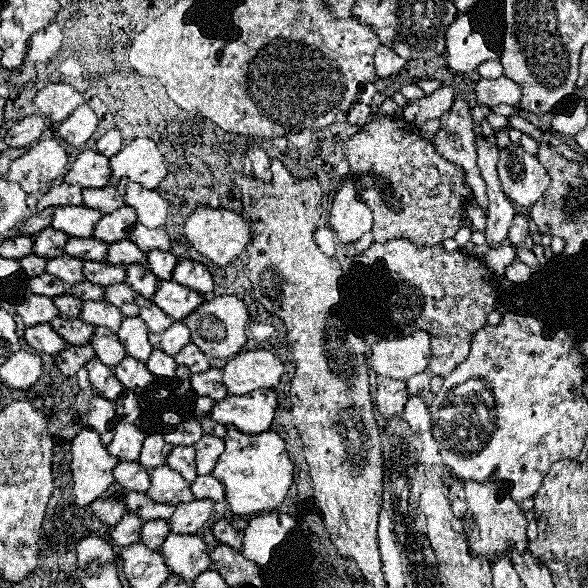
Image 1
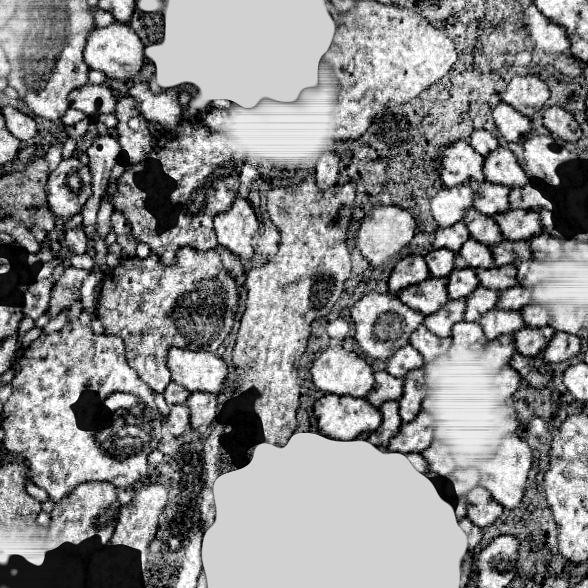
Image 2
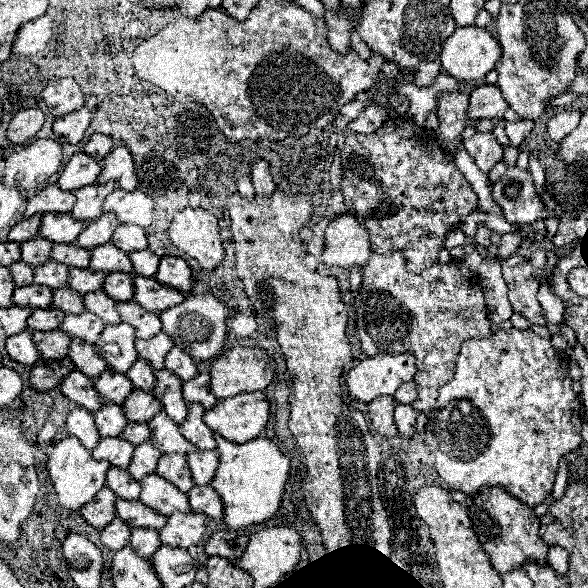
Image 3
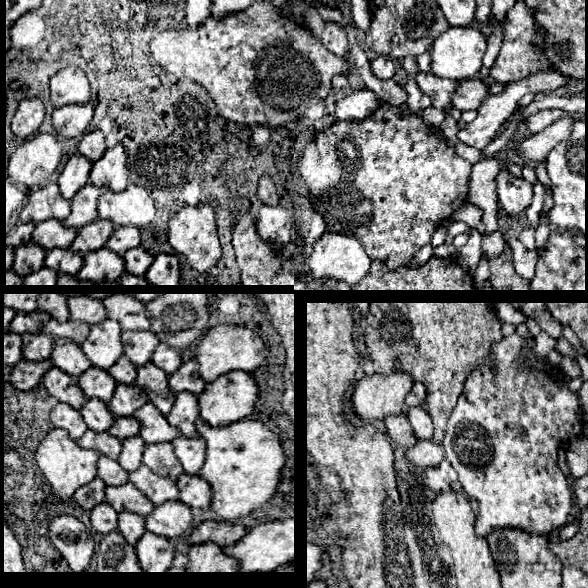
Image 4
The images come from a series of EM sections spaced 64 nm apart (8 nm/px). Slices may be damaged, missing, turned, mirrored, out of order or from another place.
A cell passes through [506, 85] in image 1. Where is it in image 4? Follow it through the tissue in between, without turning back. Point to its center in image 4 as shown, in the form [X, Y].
[470, 94]

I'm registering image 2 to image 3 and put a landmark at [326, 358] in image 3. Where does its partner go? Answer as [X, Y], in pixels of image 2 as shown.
[261, 358]

